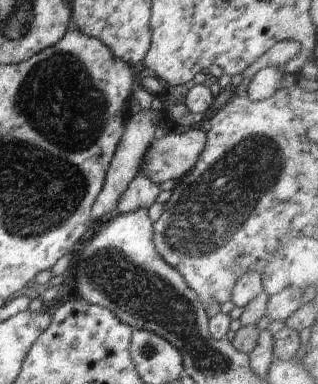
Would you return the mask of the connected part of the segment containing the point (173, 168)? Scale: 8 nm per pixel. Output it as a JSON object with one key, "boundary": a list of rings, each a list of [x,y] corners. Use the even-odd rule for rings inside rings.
{"boundary":[[[201,127],[184,134],[157,135],[143,155],[140,172],[158,185],[167,180],[177,181],[193,168],[206,142],[206,133]]]}

